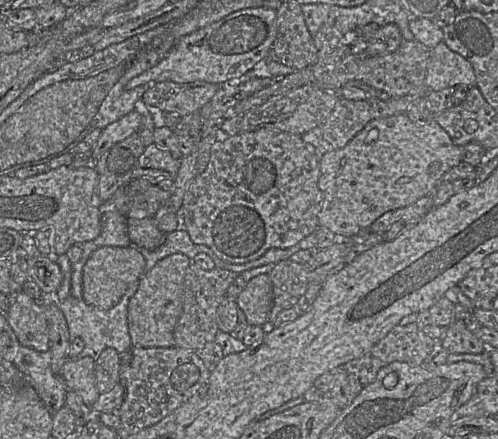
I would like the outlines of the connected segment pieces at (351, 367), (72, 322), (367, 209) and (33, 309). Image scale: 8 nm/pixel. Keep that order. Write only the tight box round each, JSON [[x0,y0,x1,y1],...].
[[339,323,436,387],[48,251,140,361],[318,113,462,239],[6,292,49,352]]

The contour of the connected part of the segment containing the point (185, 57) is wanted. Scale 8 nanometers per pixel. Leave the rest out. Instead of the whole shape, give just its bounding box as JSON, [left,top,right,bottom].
[126,7,276,90]

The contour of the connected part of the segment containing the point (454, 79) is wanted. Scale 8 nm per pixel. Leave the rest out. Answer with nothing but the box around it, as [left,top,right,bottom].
[425,42,476,91]

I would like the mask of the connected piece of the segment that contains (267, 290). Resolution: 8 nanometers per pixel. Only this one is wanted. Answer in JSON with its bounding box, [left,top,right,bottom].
[236,274,273,326]

